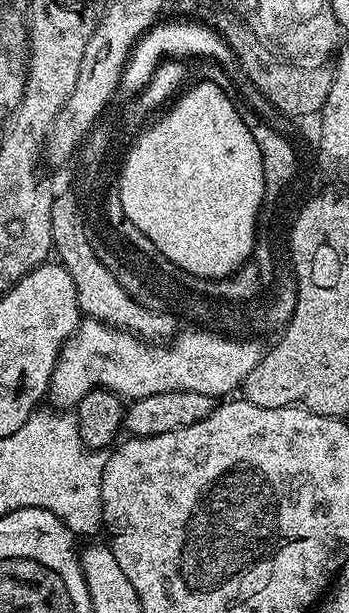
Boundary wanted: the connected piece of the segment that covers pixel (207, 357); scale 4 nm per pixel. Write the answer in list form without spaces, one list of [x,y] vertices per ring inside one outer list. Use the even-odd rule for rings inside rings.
[[[95,318],[80,321],[74,334],[63,343],[59,350],[59,362],[51,377],[50,405],[55,408],[75,408],[86,393],[97,388],[111,390],[123,400],[134,400],[153,396],[157,392],[173,392],[174,390],[201,392],[212,396],[220,396],[219,394],[231,396],[234,395],[231,394],[234,390],[236,393],[242,387],[245,376],[249,376],[249,372],[257,368],[257,364],[265,353],[264,347],[259,347],[255,343],[258,341],[255,340],[240,340],[235,336],[222,338],[219,334],[182,334],[180,333],[170,345],[155,345],[134,333],[99,322]]]

